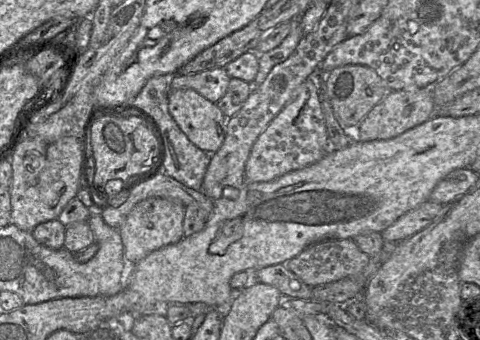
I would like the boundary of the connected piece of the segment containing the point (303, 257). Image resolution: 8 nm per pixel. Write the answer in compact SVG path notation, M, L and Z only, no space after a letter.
M352 239L324 240L305 248L285 266L311 287L338 281L361 273L369 264L370 257L362 252Z

